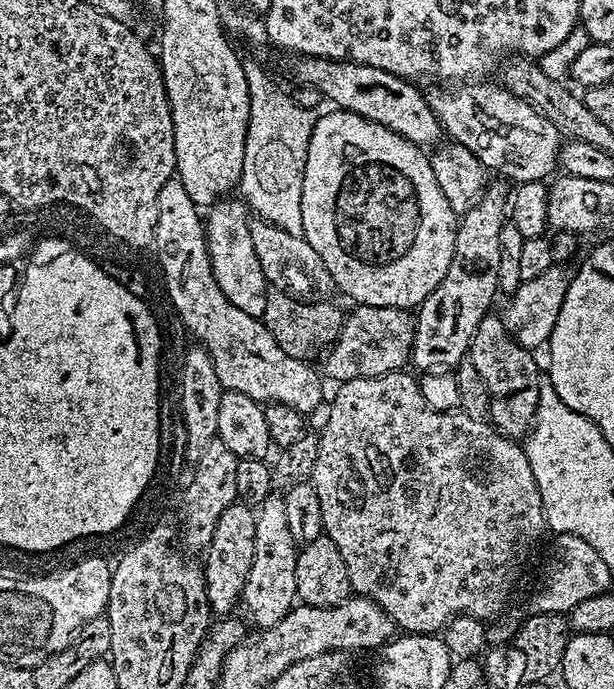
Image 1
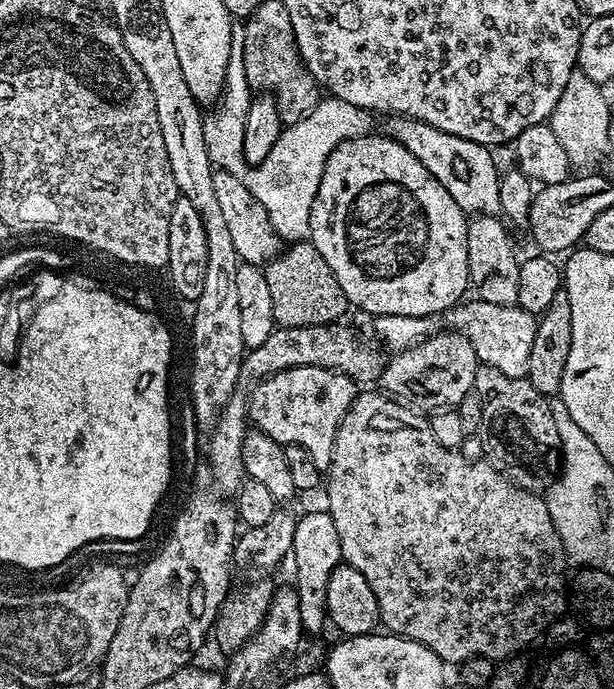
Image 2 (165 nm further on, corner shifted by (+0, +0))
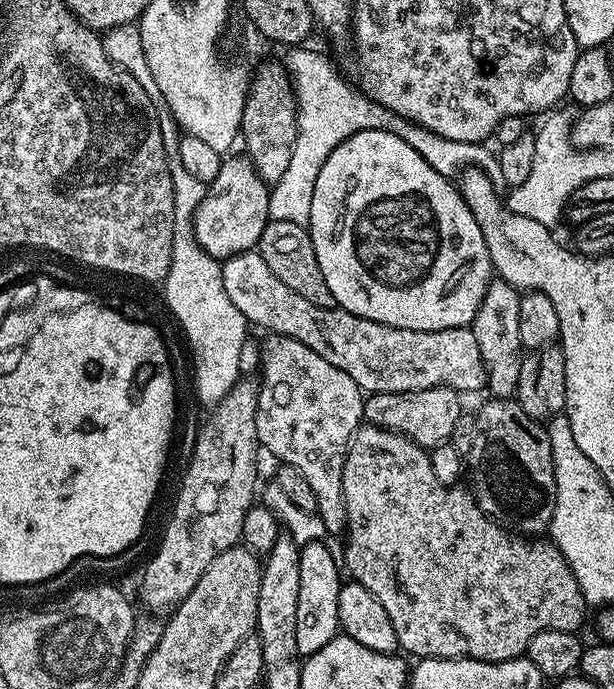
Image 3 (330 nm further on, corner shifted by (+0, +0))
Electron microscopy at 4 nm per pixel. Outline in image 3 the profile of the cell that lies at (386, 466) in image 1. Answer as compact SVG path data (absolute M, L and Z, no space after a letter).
M367 422L361 423L348 444L348 453L342 466L342 494L346 502L348 523L348 545L344 548L344 556L342 552L343 567L347 575L348 572L352 575L349 577L355 583L366 586L366 590L370 590L370 594L374 594L374 598L382 602L382 610L386 610L390 622L394 625L397 645L401 649L405 648L403 651L409 657L429 660L482 660L485 664L503 664L506 659L525 655L530 638L534 638L534 634L542 634L542 630L566 630L575 633L581 631L586 611L584 595L578 586L578 578L574 578L566 558L556 549L551 539L525 538L523 535L513 534L503 524L485 516L476 502L475 495L467 487L438 482L438 477L434 475L431 455L425 449L419 448L410 438Z

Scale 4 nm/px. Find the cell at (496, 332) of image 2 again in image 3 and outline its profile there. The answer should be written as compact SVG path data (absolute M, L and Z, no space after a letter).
M259 251L239 252L223 261L222 279L230 301L242 312L249 325L268 328L269 333L289 336L302 346L310 346L314 354L326 358L330 366L338 366L342 374L350 374L360 391L417 392L427 388L453 388L467 394L483 389L486 384L478 338L471 327L450 330L402 330L382 322L350 314L344 308L323 308L306 302L302 294L294 294L260 256Z

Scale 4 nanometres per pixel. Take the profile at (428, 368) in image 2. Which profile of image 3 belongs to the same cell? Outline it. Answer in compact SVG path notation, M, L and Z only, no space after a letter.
M427 388L417 392L374 392L365 399L364 420L410 438L419 448L431 450L449 443L454 434L454 422L462 414L461 393L453 388Z

